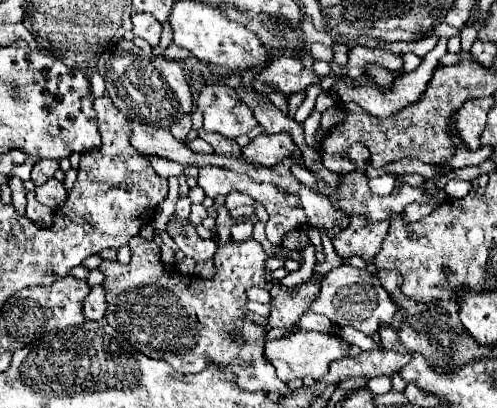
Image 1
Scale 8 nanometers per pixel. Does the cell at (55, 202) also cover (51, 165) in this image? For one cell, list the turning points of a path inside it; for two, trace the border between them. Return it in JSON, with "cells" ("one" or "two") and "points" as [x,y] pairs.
{"cells":"two","points":[[36,187],[42,186],[43,184],[45,184],[45,182],[48,182],[49,178],[54,178]]}

